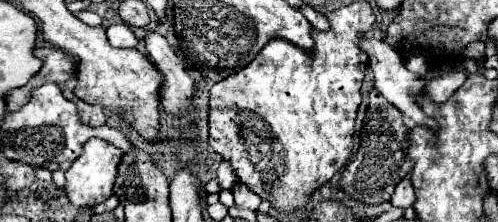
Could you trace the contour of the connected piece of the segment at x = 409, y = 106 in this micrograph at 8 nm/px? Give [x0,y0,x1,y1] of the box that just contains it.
[358,35,436,129]

